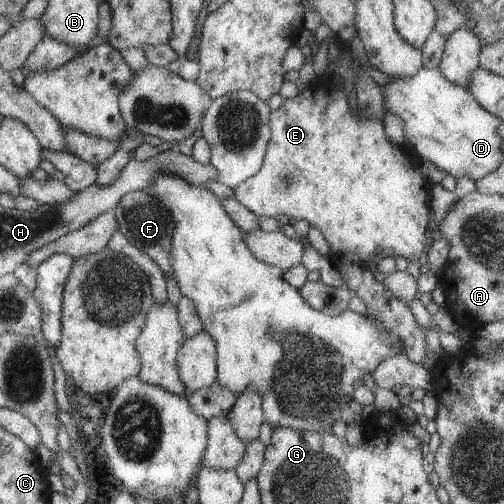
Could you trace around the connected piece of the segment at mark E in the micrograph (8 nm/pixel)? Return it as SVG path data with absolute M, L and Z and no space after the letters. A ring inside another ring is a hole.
M324 74L297 96L286 99L270 112L270 140L262 166L254 176L242 180L233 188L234 197L260 216L279 215L306 220L318 228L330 247L330 258L339 266L367 266L372 256L406 258L417 262L424 252L424 230L428 222L430 190L422 174L414 168L400 146L386 140L382 120L370 119L361 112L350 112L346 90Z

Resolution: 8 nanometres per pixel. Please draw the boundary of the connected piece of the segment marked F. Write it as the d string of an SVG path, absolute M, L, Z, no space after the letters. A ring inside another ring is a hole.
M146 190L128 192L120 198L114 210L119 230L126 236L128 242L150 256L163 270L165 276L174 277L172 262L170 262L170 248L172 248L172 236L176 232L176 224L170 210L162 204L162 200L148 194Z

